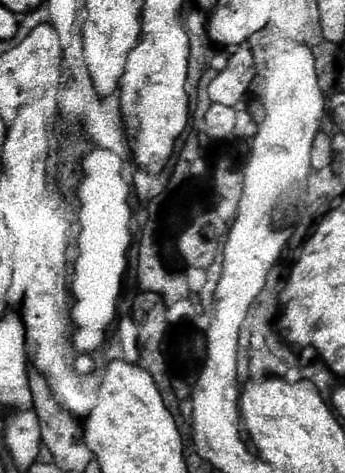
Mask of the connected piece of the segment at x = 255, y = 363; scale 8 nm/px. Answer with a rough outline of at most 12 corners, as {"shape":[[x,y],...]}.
{"shape":[[266,346],[250,350],[252,376],[284,374],[288,362]]}

